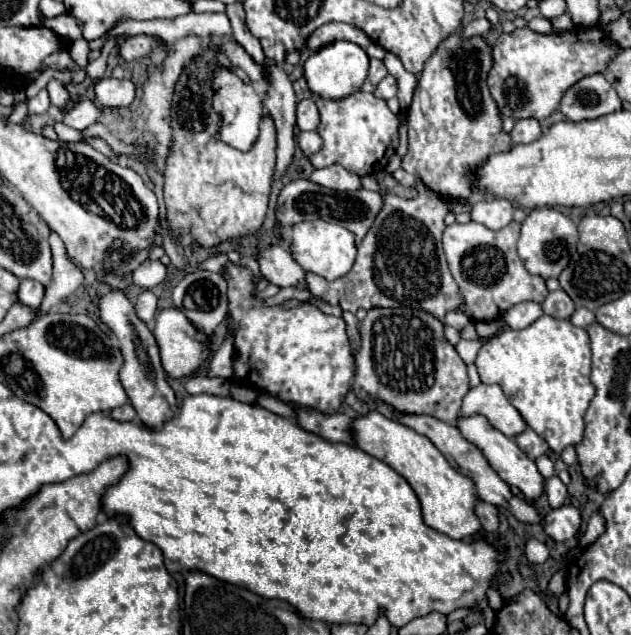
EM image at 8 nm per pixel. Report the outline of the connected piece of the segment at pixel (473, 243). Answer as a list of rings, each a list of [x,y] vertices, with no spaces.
[[[511,221],[499,231],[491,231],[481,223],[453,223],[443,233],[443,249],[447,255],[449,269],[463,293],[467,303],[465,313],[473,321],[489,321],[501,317],[509,307],[521,301],[541,303],[547,297],[547,287],[543,277],[533,277],[517,257],[521,225]]]

